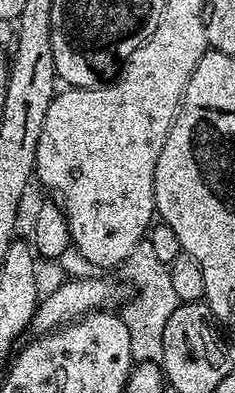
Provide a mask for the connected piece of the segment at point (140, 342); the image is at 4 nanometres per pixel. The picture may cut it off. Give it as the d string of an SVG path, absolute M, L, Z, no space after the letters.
M147 238L134 246L132 255L128 256L122 265L124 276L136 287L136 293L128 305L122 308L122 315L126 322L126 330L130 334L130 350L133 361L141 364L160 364L162 358L162 334L166 334L166 322L170 314L174 314L178 303L174 294L174 286L170 282L168 265L154 254Z

